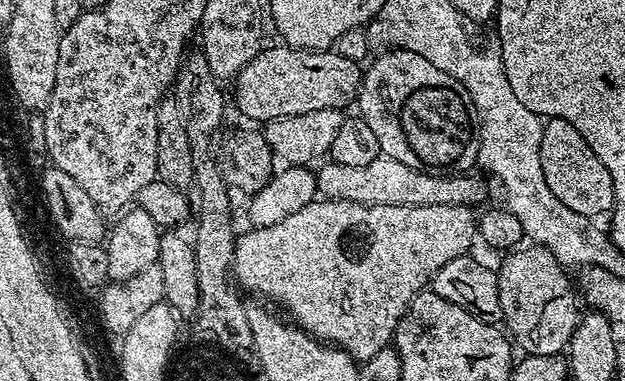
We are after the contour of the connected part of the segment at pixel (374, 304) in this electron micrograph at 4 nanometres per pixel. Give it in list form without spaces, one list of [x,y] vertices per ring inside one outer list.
[[[316,198],[303,206],[298,213],[293,213],[277,225],[270,228],[254,227],[251,232],[245,232],[236,237],[233,246],[231,261],[231,276],[238,289],[246,288],[257,296],[266,296],[277,304],[282,304],[289,311],[288,319],[297,327],[308,332],[315,340],[322,341],[330,346],[336,346],[346,352],[354,362],[364,362],[371,358],[371,354],[379,354],[379,350],[390,347],[394,339],[397,326],[405,316],[409,303],[419,293],[426,291],[433,275],[440,268],[447,266],[455,258],[466,255],[470,251],[473,240],[478,235],[478,221],[475,219],[474,209],[460,204],[424,204],[411,206],[410,204],[359,204],[355,200],[336,198],[337,200],[322,200]]]

